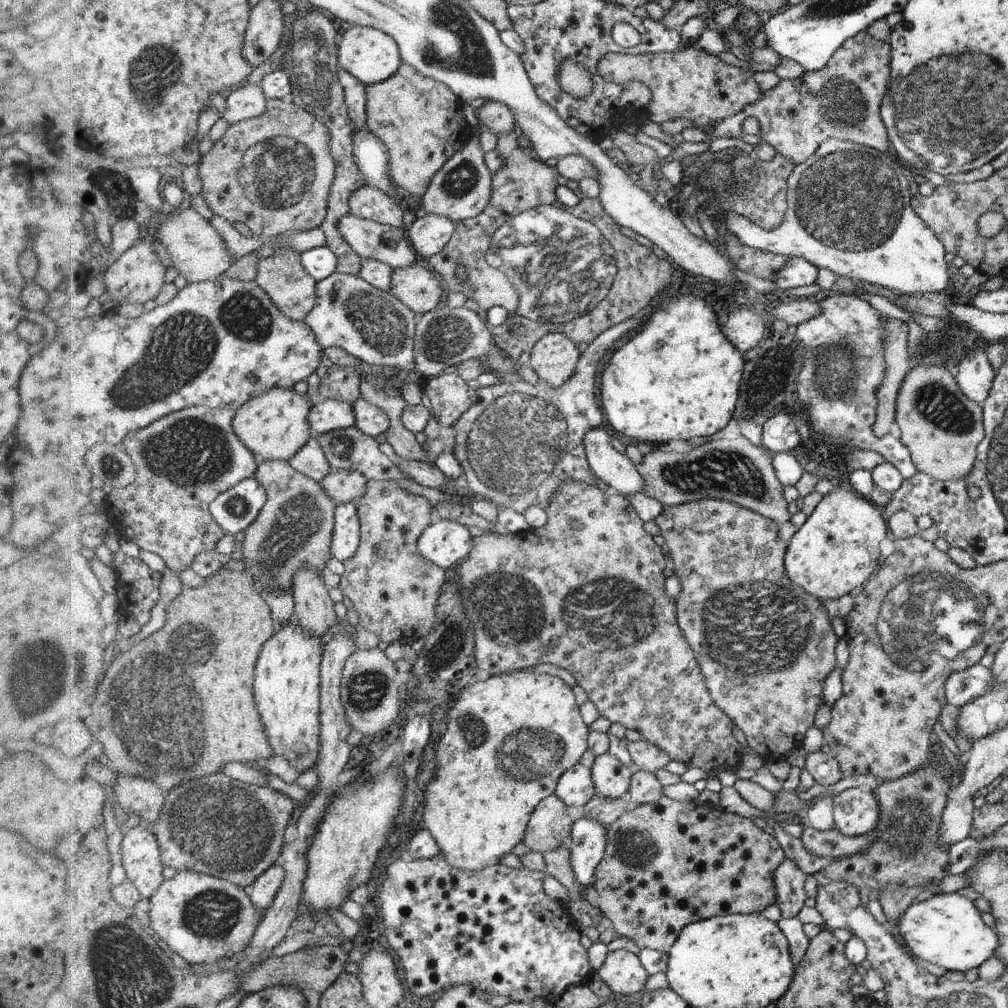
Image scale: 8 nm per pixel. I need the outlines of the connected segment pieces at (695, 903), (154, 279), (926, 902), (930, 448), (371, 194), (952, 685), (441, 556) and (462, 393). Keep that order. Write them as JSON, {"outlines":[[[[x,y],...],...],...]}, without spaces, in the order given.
{"outlines":[[[[663,796],[655,803],[645,805],[635,805],[630,808],[630,812],[620,814],[608,828],[608,843],[605,846],[605,854],[596,868],[596,880],[592,886],[593,901],[598,906],[606,918],[612,922],[612,928],[615,930],[617,937],[626,936],[633,940],[640,949],[656,949],[660,952],[669,953],[670,949],[680,931],[690,923],[709,919],[718,915],[726,915],[731,913],[742,913],[747,915],[750,913],[761,913],[766,906],[774,904],[774,898],[777,898],[777,890],[774,876],[776,870],[784,862],[787,856],[785,849],[775,835],[768,834],[764,829],[754,824],[753,819],[744,818],[739,814],[732,814],[720,806],[712,806],[709,804],[699,805],[695,801],[682,802],[667,796]]],[[[146,234],[142,243],[128,249],[103,275],[107,295],[114,300],[117,299],[122,305],[126,302],[146,304],[150,300],[156,300],[162,288],[166,286],[168,268],[164,266],[162,256],[156,254],[154,246],[150,243],[151,240]]],[[[958,893],[934,894],[912,903],[900,916],[898,931],[905,950],[914,958],[942,966],[944,970],[970,971],[994,956],[1000,946],[996,931],[988,928],[974,904]]],[[[919,364],[911,368],[902,379],[896,400],[895,418],[900,428],[900,440],[908,448],[918,471],[936,480],[966,479],[977,460],[977,448],[985,438],[984,409],[961,391],[957,379],[942,366]]],[[[365,184],[354,191],[349,199],[349,207],[349,212],[354,216],[406,230],[406,226],[402,224],[400,206],[377,186]]],[[[979,663],[954,671],[946,680],[944,695],[947,702],[959,709],[964,703],[979,697],[994,682],[991,670]]],[[[436,519],[421,535],[417,548],[426,561],[444,570],[456,567],[473,548],[473,537],[466,525]]],[[[455,369],[432,377],[425,388],[425,403],[444,427],[452,427],[472,406],[471,390]]]]}

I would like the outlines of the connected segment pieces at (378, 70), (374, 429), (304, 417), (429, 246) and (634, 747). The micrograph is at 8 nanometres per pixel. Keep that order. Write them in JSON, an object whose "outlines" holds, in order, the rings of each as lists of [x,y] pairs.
{"outlines":[[[[354,26],[343,34],[339,45],[339,66],[358,79],[364,86],[381,83],[397,74],[401,66],[401,53],[397,41],[374,27]]],[[[362,396],[351,402],[351,407],[354,411],[354,426],[368,436],[378,436],[389,429],[388,415],[381,408],[370,404]]],[[[272,389],[266,394],[254,397],[237,410],[234,430],[256,453],[259,462],[290,461],[314,437],[310,413],[312,402],[294,389]]],[[[425,215],[408,225],[406,234],[421,262],[427,263],[453,238],[458,225],[448,217]]],[[[644,738],[637,741],[626,741],[632,763],[637,770],[656,772],[660,768],[666,769],[666,765],[671,761],[666,751],[660,750],[655,744]]]]}

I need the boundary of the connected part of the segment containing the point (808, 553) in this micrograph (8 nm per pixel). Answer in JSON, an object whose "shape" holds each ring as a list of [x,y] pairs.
{"shape":[[[840,485],[807,516],[785,552],[787,575],[795,585],[822,602],[858,591],[878,568],[880,540],[888,536],[886,522],[878,508],[838,487]]]}

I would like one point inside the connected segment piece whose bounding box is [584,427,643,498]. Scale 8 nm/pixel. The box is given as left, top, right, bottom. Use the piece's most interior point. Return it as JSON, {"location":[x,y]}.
{"location":[615,469]}

